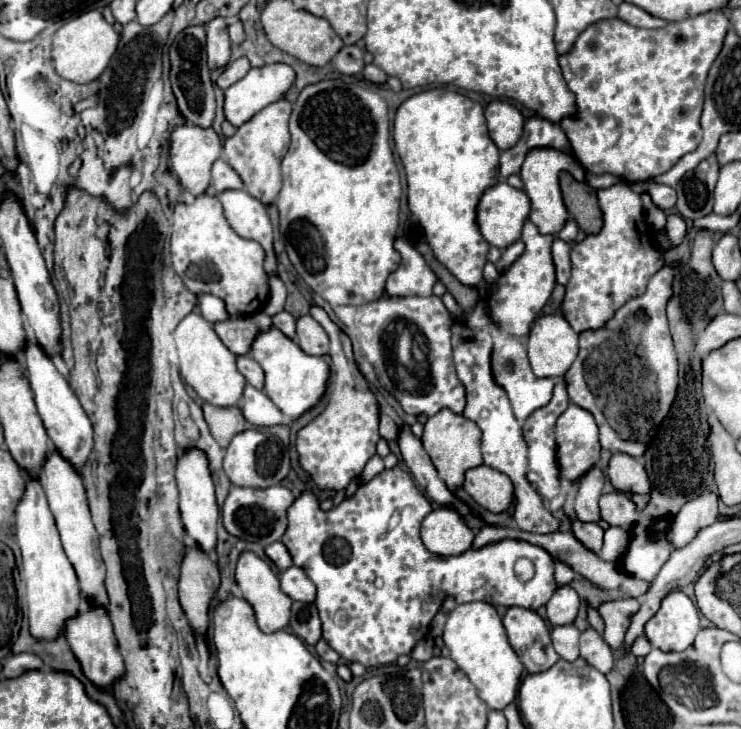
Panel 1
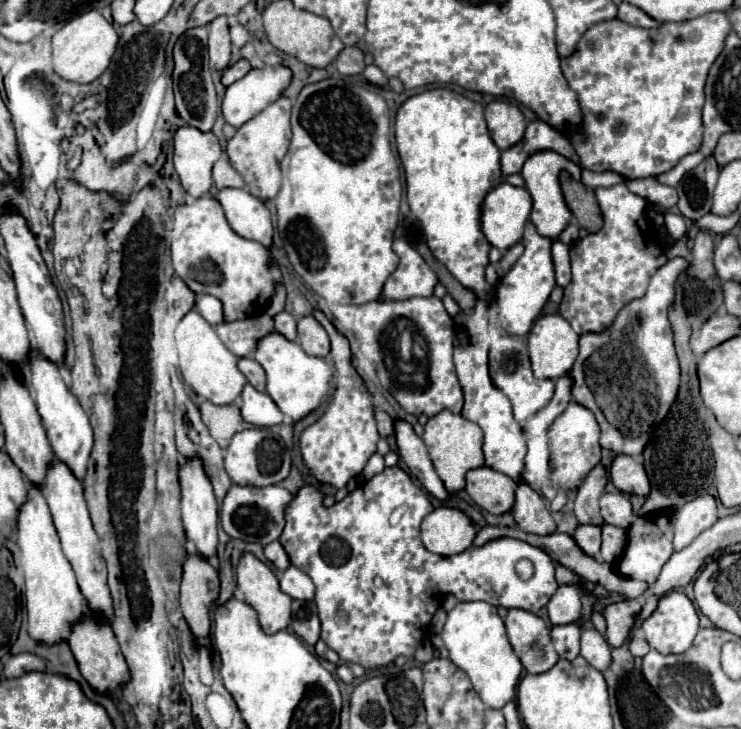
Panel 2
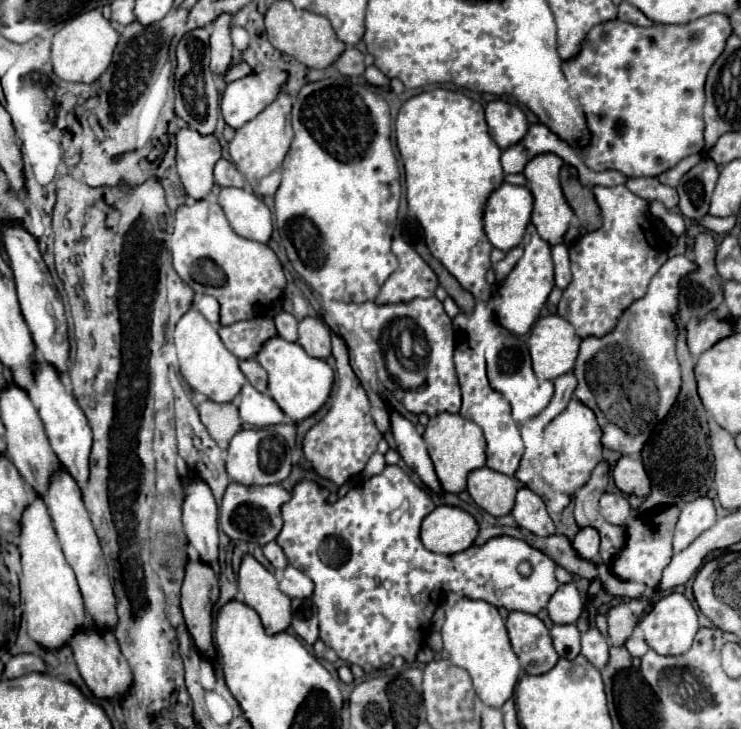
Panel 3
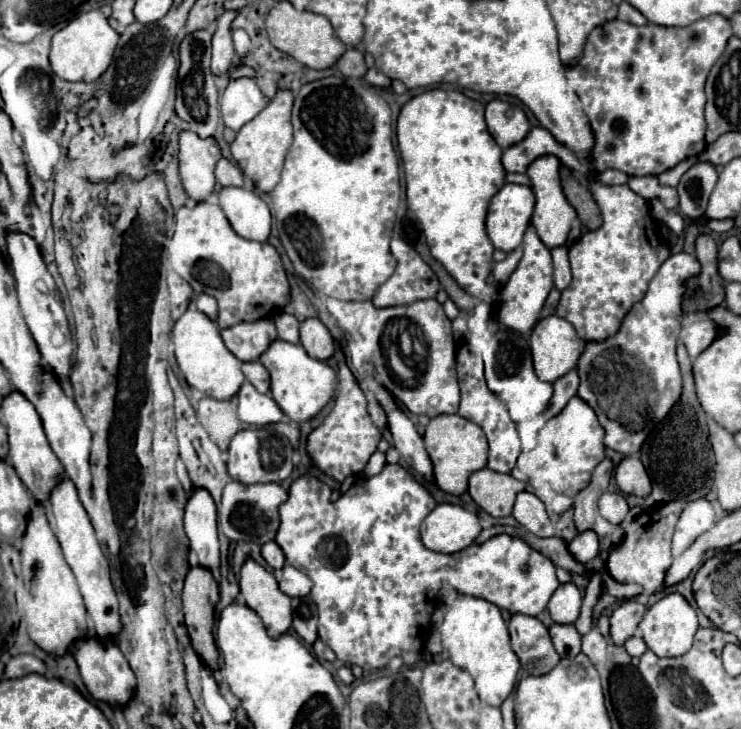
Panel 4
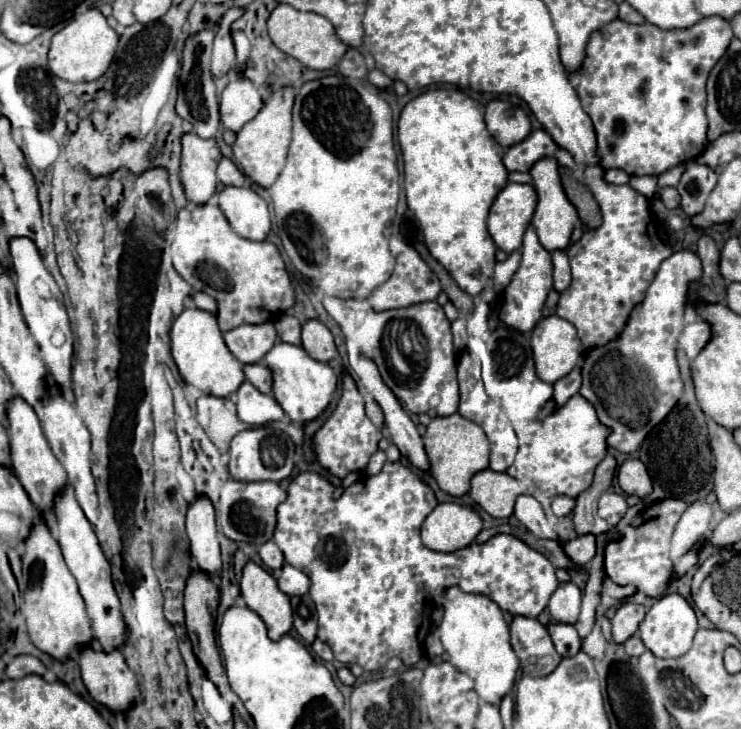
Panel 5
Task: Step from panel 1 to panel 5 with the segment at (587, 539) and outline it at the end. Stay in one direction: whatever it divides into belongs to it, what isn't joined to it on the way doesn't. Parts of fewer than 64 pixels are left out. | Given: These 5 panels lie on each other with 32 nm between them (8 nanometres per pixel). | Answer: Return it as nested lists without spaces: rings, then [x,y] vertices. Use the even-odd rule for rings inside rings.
[[[584,534],[584,536],[576,536],[570,542],[562,544],[566,554],[570,556],[572,562],[576,562],[578,566],[586,566],[594,556],[596,556],[596,536],[592,534]]]

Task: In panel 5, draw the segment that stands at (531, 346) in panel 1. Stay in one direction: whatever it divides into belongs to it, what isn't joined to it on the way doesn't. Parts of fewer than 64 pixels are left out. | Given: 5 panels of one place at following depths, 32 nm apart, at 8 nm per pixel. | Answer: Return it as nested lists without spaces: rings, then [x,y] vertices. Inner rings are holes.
[[[548,316],[536,324],[530,346],[536,374],[548,384],[566,376],[582,358],[582,344],[576,328],[558,316]]]

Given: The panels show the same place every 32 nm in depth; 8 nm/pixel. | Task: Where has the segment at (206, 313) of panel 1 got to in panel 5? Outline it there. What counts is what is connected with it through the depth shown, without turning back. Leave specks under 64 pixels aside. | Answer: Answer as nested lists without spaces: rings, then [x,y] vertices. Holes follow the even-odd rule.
[[[198,292],[192,296],[196,308],[204,310],[204,312],[210,312],[210,314],[216,314],[216,300],[212,300],[212,296],[208,296],[206,292]]]

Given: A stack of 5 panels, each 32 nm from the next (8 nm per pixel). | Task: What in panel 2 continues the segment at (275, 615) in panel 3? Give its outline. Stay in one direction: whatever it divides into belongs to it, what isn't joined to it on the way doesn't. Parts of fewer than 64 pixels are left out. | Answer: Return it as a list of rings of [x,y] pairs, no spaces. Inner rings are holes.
[[[246,552],[240,558],[238,570],[236,570],[236,580],[238,580],[238,591],[243,594],[243,600],[246,600],[258,612],[260,626],[266,634],[274,634],[278,630],[284,630],[290,624],[292,598],[280,590],[276,574],[262,560],[258,560],[254,554]]]

